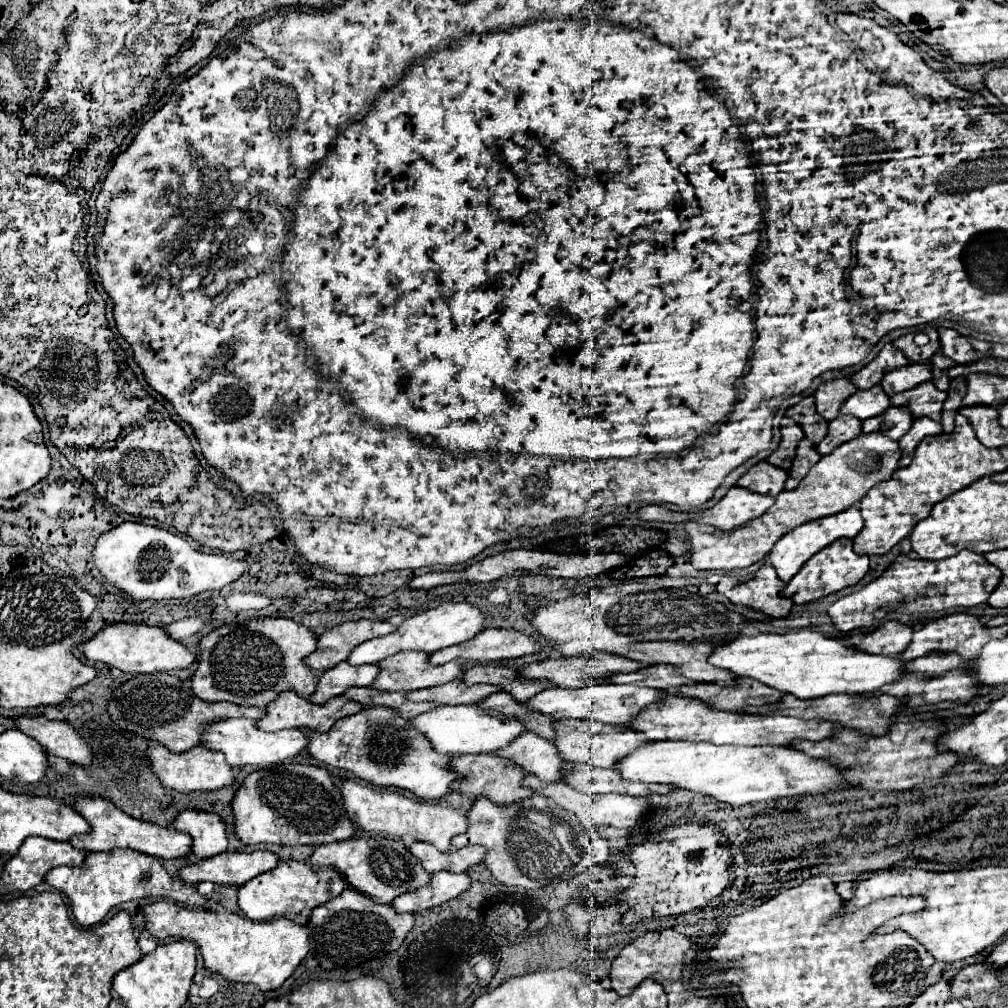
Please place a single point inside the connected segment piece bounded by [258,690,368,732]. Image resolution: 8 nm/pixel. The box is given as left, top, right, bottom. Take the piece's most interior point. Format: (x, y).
(290, 710)

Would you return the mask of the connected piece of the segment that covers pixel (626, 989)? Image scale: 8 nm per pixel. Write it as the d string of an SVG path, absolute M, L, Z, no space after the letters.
M674 928L646 932L644 936L636 938L626 948L622 948L620 954L614 958L612 970L610 970L612 988L620 996L628 996L644 978L658 978L658 967L666 967L666 964L672 964L671 966L674 966L675 964L682 963L690 944L692 944L692 940L688 936L676 932Z

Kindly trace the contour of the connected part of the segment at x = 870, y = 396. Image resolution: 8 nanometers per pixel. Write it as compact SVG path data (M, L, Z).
M876 384L868 390L856 390L840 408L840 414L852 414L860 420L880 416L890 406L890 398L884 394L882 386Z

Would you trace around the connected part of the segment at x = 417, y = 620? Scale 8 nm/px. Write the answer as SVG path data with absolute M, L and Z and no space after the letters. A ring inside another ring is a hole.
M468 602L440 604L432 610L426 610L426 612L420 612L416 616L406 618L398 626L396 632L360 644L358 650L352 652L352 658L348 658L348 662L356 664L356 666L358 664L378 664L382 658L394 656L402 650L422 650L422 652L432 654L436 650L442 650L442 648L448 648L448 646L454 646L454 644L460 644L460 642L466 642L466 640L474 638L478 632L482 632L486 628L484 622L486 622L486 616L476 606L472 606Z

